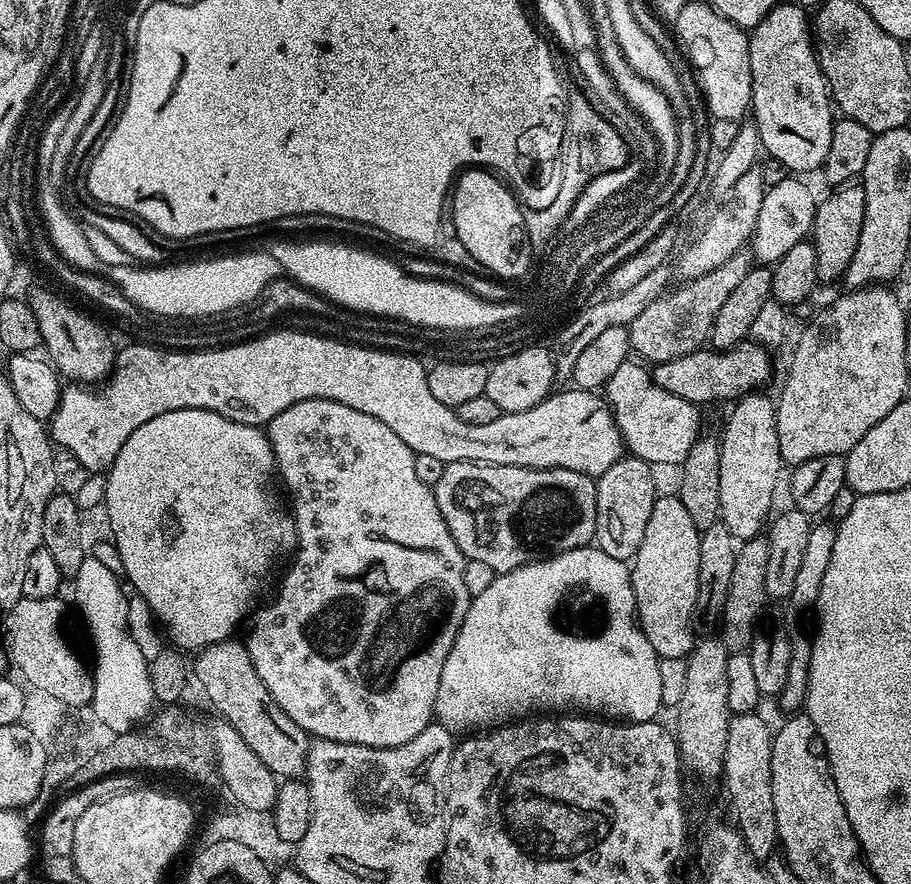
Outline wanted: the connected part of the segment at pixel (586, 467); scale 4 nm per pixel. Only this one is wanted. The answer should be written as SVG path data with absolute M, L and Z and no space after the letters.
M269 331L263 336L257 336L254 340L248 340L245 344L235 344L229 348L216 348L213 352L170 352L167 348L143 342L128 344L125 348L121 347L116 353L116 363L113 364L112 371L108 373L103 382L97 383L95 386L68 386L72 388L65 387L61 391L60 405L50 421L51 439L59 447L61 444L85 468L85 473L100 474L112 467L114 458L118 454L118 450L122 450L126 438L130 438L130 434L134 434L134 430L138 430L138 426L150 422L150 418L154 418L158 414L166 414L183 408L197 408L198 410L217 412L234 422L266 426L275 416L282 414L282 410L286 410L298 402L333 400L350 406L350 410L362 410L362 414L370 414L374 418L378 418L378 422L390 426L390 430L394 430L394 434L398 434L398 438L402 438L402 442L406 442L406 446L410 446L410 450L416 455L430 454L431 457L440 458L444 465L453 464L454 462L474 462L475 464L509 464L510 466L522 466L523 468L565 468L566 470L578 470L578 474L586 474L587 476L598 478L606 470L610 470L610 466L614 466L614 462L618 462L626 454L624 439L618 430L616 419L612 416L612 410L608 407L608 401L604 399L603 395L587 388L568 386L565 387L568 388L565 392L553 391L542 403L530 410L505 412L498 418L494 418L494 422L483 426L470 426L470 422L462 422L462 418L458 418L454 408L446 406L442 402L438 402L438 398L434 398L434 393L430 390L430 382L428 381L428 368L425 365L420 365L415 360L417 358L415 355L403 352L380 352L377 348L349 344L327 334L315 336L312 332L271 332Z

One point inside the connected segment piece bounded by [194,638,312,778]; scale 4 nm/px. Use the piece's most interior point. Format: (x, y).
(226, 674)

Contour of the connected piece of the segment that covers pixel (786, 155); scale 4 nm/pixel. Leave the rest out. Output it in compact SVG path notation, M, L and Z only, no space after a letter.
M782 2L771 8L766 18L762 18L762 22L758 22L758 26L751 29L748 45L752 75L750 116L760 135L761 149L792 174L806 174L802 172L812 172L815 168L816 171L823 169L826 154L830 154L834 101L830 95L828 79L820 68L820 57L814 43L814 32L810 27L810 16L798 5Z

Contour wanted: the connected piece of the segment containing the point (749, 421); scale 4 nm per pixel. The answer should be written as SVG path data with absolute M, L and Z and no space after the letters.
M764 394L742 396L731 405L732 413L724 424L724 436L719 437L720 520L740 542L761 535L765 531L773 515L772 499L775 498L776 487L780 484L780 468L785 467L778 446L776 406L773 397L760 395Z

